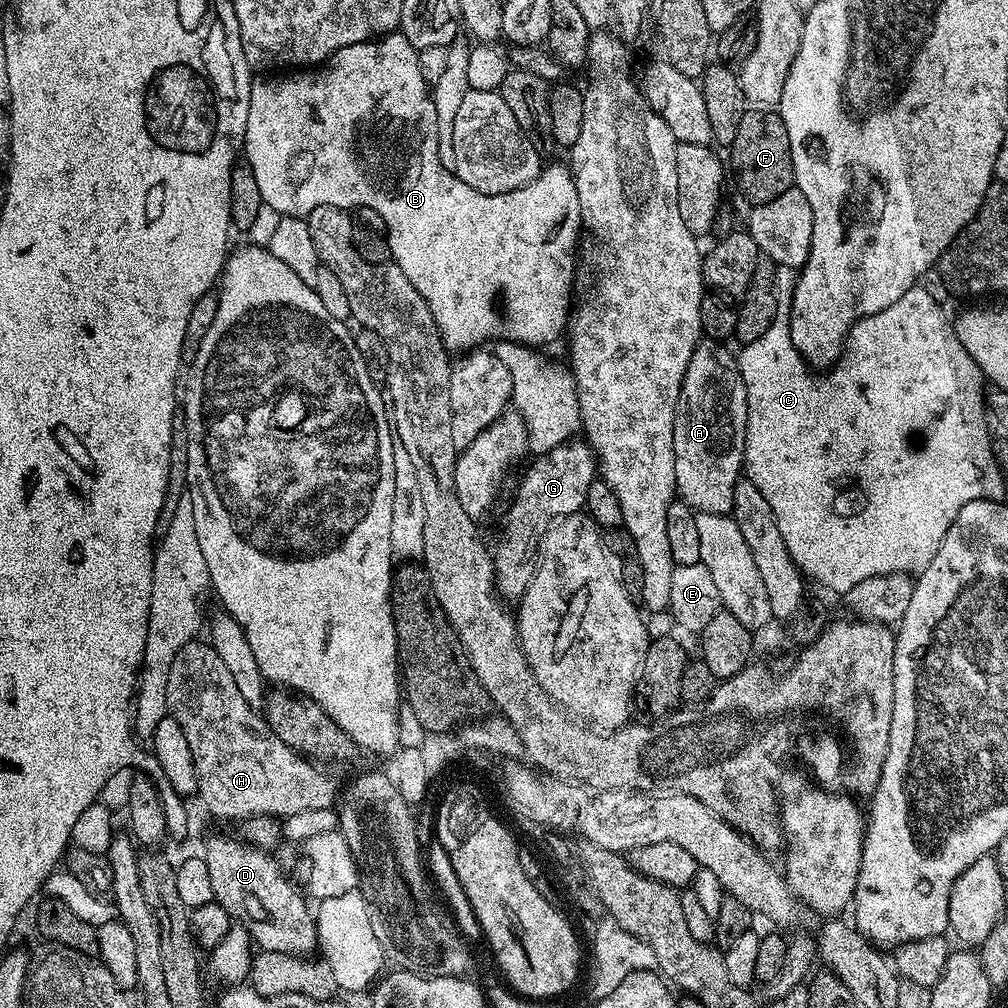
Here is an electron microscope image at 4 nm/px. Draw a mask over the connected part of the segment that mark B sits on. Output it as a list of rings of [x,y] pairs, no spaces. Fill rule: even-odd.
[[[397,30],[389,32],[387,36],[383,38],[377,38],[374,40],[367,40],[366,42],[358,42],[354,46],[342,46],[342,50],[338,50],[332,56],[328,57],[324,61],[322,66],[313,67],[311,70],[296,70],[291,74],[276,74],[273,80],[267,80],[267,75],[256,74],[253,75],[252,85],[250,86],[250,114],[246,114],[246,134],[244,135],[244,147],[242,149],[243,155],[246,157],[246,163],[252,168],[254,172],[255,181],[258,182],[259,193],[263,200],[263,207],[265,209],[273,208],[276,214],[280,216],[302,216],[307,218],[310,214],[310,210],[315,210],[317,206],[338,206],[345,210],[353,210],[352,208],[369,208],[372,212],[377,212],[380,215],[380,220],[383,231],[388,237],[388,245],[392,251],[392,260],[402,270],[402,274],[406,274],[406,278],[410,278],[410,282],[414,282],[414,290],[418,290],[418,294],[422,294],[422,298],[426,298],[426,306],[430,306],[430,314],[434,314],[434,322],[438,326],[440,331],[440,337],[444,343],[445,348],[449,353],[456,354],[456,352],[464,352],[460,354],[468,354],[473,351],[477,346],[484,346],[487,340],[489,342],[495,341],[497,337],[501,335],[500,331],[505,328],[507,339],[516,341],[518,344],[527,346],[539,346],[538,344],[552,344],[556,339],[565,335],[568,327],[568,318],[570,315],[570,309],[572,307],[572,290],[574,287],[574,281],[576,279],[576,273],[578,271],[578,251],[576,252],[576,239],[579,238],[580,232],[582,236],[582,225],[580,222],[580,203],[578,202],[578,190],[574,186],[574,178],[572,177],[572,169],[567,163],[564,164],[552,164],[549,166],[541,167],[538,178],[534,178],[534,182],[530,182],[526,186],[521,188],[515,188],[509,192],[503,192],[502,194],[494,194],[493,196],[485,196],[478,194],[470,186],[466,186],[466,182],[462,182],[456,177],[455,171],[451,168],[444,168],[440,165],[440,155],[438,154],[438,114],[434,110],[434,102],[432,101],[432,94],[430,91],[430,85],[427,84],[422,78],[421,71],[419,70],[419,54],[418,49],[404,37],[404,33]],[[496,292],[501,292],[504,295],[504,324],[500,321],[500,316],[495,312],[492,307],[496,304]]]

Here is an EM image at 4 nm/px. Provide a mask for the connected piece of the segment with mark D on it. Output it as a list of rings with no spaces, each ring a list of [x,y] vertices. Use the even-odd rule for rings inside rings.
[[[212,836],[208,841],[204,844],[204,849],[202,849],[202,855],[204,861],[206,862],[207,869],[210,870],[210,883],[214,888],[214,901],[217,904],[220,904],[224,909],[229,912],[237,921],[247,922],[246,927],[250,933],[251,939],[254,941],[255,947],[259,949],[260,952],[281,952],[282,954],[290,954],[291,956],[303,956],[307,957],[309,954],[315,953],[318,948],[318,941],[316,939],[316,918],[313,912],[313,909],[310,907],[308,909],[309,901],[305,899],[302,895],[300,897],[300,892],[295,888],[294,885],[291,884],[290,881],[284,877],[284,872],[282,869],[276,865],[276,860],[274,857],[270,856],[265,849],[255,846],[249,842],[245,842],[243,839],[235,840],[232,836]],[[264,911],[264,917],[256,916],[252,921],[244,921],[251,918],[255,912]]]

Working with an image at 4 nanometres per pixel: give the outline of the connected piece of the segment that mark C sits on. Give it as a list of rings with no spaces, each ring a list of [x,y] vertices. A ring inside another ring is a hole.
[[[790,266],[777,267],[778,303],[770,330],[766,330],[762,338],[754,338],[754,342],[743,345],[739,349],[741,352],[738,352],[748,403],[743,463],[747,479],[752,480],[758,490],[762,490],[762,498],[766,498],[766,502],[770,504],[774,522],[778,524],[778,534],[782,534],[782,542],[786,542],[790,558],[809,581],[817,580],[822,587],[829,588],[832,592],[847,594],[854,586],[858,586],[858,582],[866,582],[866,578],[871,576],[895,572],[919,574],[930,562],[930,558],[938,554],[938,546],[942,546],[946,530],[950,530],[954,518],[958,518],[958,510],[966,506],[966,502],[1000,500],[1006,489],[999,462],[993,452],[991,434],[988,432],[984,375],[980,373],[980,367],[976,365],[974,358],[966,354],[966,346],[958,342],[956,325],[950,322],[950,316],[940,309],[939,302],[923,286],[917,286],[906,290],[906,294],[902,294],[902,298],[898,298],[898,302],[894,302],[892,306],[886,306],[886,310],[878,310],[878,314],[870,314],[851,325],[846,332],[848,341],[844,344],[844,353],[839,353],[836,363],[819,380],[816,377],[819,375],[804,363],[801,349],[796,349],[797,341],[790,338],[788,329],[788,316],[794,311],[797,279],[797,269]]]

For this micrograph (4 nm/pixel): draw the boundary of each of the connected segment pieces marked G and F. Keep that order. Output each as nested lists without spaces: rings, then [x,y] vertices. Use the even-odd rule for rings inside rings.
[[[573,438],[548,453],[537,455],[532,461],[504,516],[504,533],[496,548],[494,544],[492,565],[496,591],[508,602],[519,601],[530,586],[540,558],[540,546],[548,529],[564,516],[577,515],[587,505],[590,486],[598,478],[596,453],[591,444],[580,438]]]
[[[753,107],[745,110],[742,122],[738,122],[738,134],[734,134],[730,152],[731,175],[732,172],[736,175],[736,184],[749,200],[749,205],[765,204],[794,187],[794,158],[790,154],[790,138],[779,111]]]

